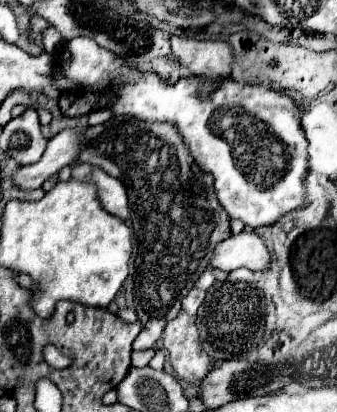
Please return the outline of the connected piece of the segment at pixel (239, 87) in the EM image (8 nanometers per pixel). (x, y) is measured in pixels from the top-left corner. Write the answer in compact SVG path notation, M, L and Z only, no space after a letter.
M88 36L68 40L54 56L54 66L60 66L70 84L82 84L96 92L102 88L116 88L114 100L110 100L110 110L114 114L130 114L138 116L140 120L162 120L176 124L196 164L214 176L218 202L230 218L242 220L250 228L260 228L272 226L284 214L302 208L306 200L304 180L308 174L308 140L300 124L300 110L290 96L266 86L242 84L232 78L224 78L218 88L210 92L210 96L202 96L202 80L198 76L180 78L176 84L172 84L160 80L158 74L140 74L130 70L122 58L112 56L110 50L98 46Z

